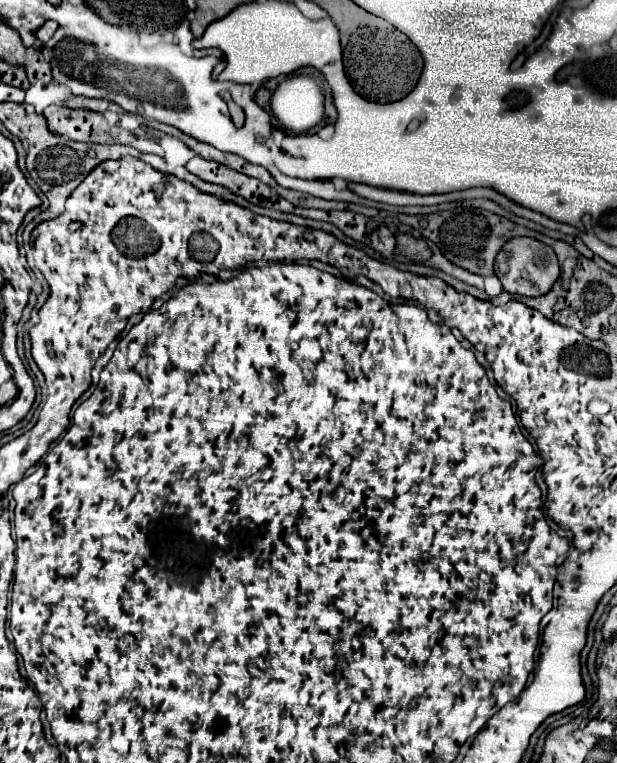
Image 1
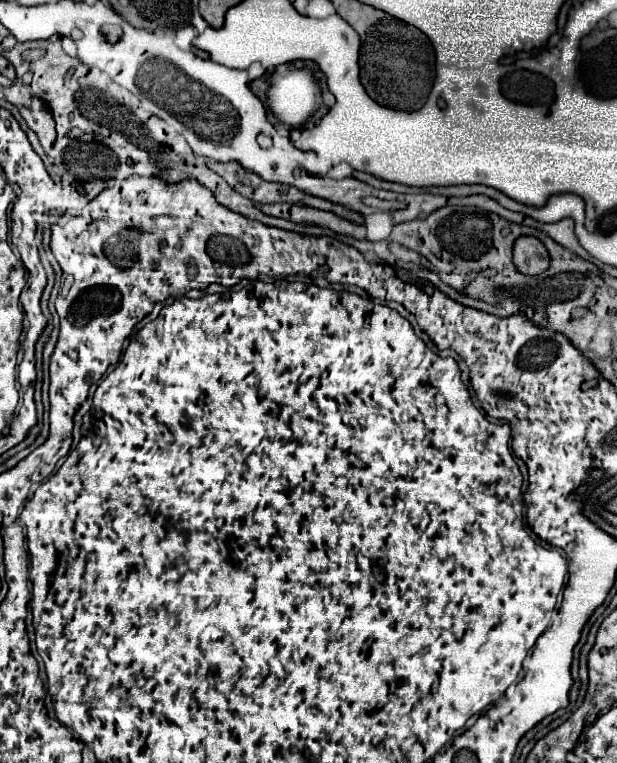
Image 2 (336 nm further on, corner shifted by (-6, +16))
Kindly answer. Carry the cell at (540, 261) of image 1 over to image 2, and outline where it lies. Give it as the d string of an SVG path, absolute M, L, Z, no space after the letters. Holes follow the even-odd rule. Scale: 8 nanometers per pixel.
M522 236L514 244L514 264L522 274L536 276L550 266L550 256L538 238Z

